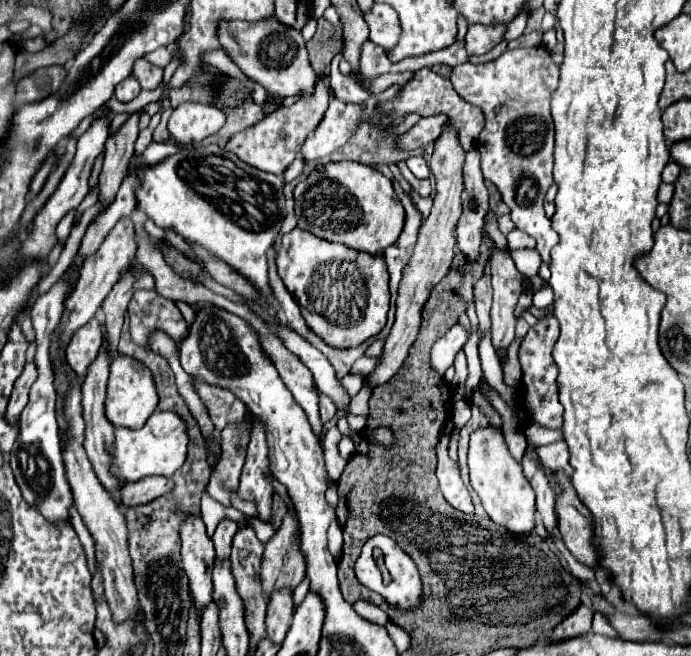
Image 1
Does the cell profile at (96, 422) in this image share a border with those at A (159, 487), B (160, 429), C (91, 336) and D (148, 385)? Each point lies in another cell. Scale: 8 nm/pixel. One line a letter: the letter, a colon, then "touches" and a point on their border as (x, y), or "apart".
A: touches (119, 494)
B: touches (111, 459)
C: touches (93, 360)
D: touches (105, 395)

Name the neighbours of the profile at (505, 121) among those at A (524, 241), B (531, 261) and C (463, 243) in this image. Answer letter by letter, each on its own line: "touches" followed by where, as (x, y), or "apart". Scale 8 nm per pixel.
A: touches (528, 234)
B: touches (539, 254)
C: touches (479, 164)

